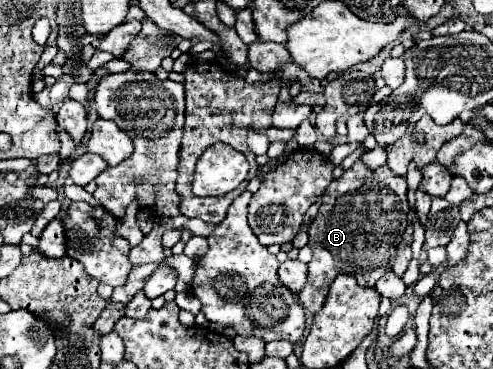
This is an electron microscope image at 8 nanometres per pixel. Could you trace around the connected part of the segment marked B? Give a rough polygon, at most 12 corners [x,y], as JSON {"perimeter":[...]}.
{"perimeter":[[356,161],[324,191],[298,295],[320,311],[336,275],[392,269],[406,183]]}

